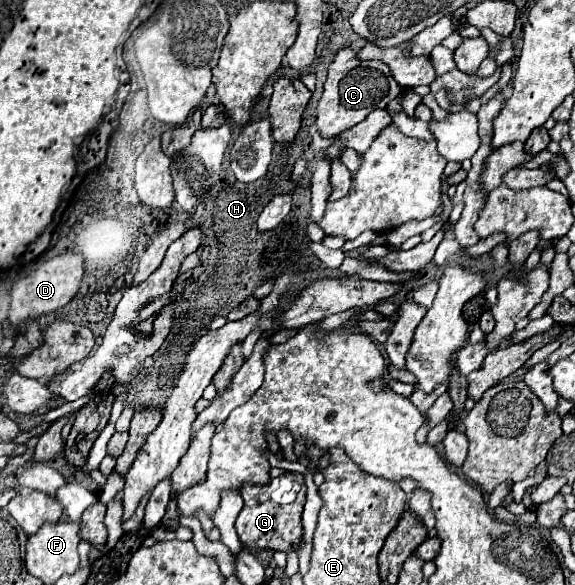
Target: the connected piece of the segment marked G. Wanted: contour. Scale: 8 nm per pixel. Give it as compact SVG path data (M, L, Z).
M243 485L241 497L245 501L237 521L235 529L239 533L239 539L247 547L265 547L275 551L293 551L303 545L303 525L301 525L301 511L305 503L305 493L299 493L297 499L289 505L279 505L269 497L269 487L261 485Z

